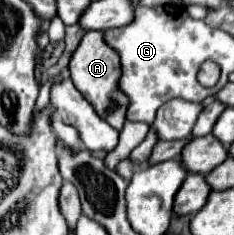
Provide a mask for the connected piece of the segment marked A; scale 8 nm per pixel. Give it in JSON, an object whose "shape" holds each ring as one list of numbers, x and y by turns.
{"shape":[[88,31,82,37,78,49,74,51,74,55,70,59,70,75,72,75,74,87,88,99,88,103,94,107,94,111,108,125,112,125,116,131,120,131,126,123,126,109,130,105,130,99,126,97,126,93,118,85,120,75,122,75,120,55,116,49,112,49,106,43,104,31]]}

